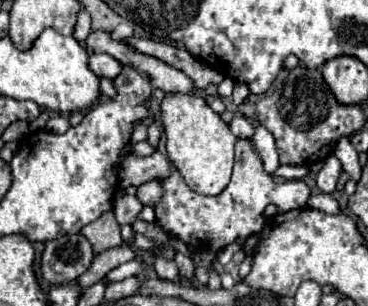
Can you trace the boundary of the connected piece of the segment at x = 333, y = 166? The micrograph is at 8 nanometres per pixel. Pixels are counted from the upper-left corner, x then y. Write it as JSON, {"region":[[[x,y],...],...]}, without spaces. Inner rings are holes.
{"region":[[[329,157],[327,163],[325,163],[325,167],[317,175],[317,187],[323,193],[333,193],[335,185],[337,185],[337,179],[339,179],[339,173],[341,173],[339,159],[337,157]]]}

